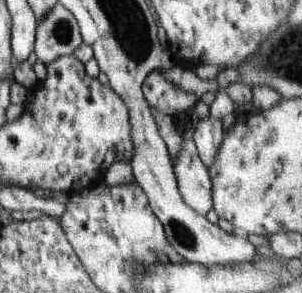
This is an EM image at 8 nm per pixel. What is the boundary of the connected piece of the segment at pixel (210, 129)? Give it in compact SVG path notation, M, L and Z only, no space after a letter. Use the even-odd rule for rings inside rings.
M208 116L197 123L192 139L196 144L199 158L206 167L213 164L213 160L221 148L223 136L222 119Z

